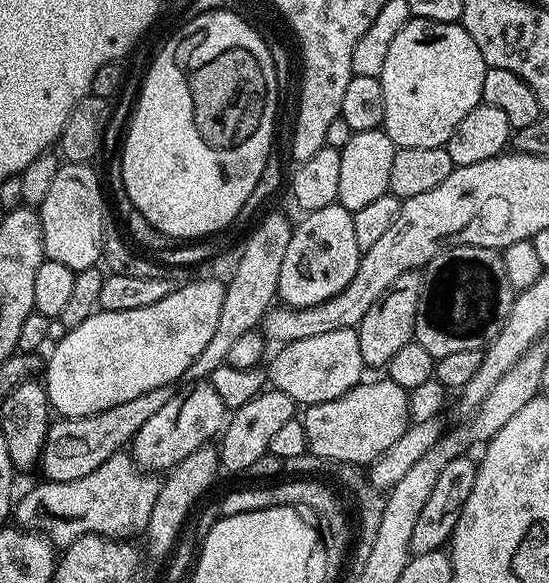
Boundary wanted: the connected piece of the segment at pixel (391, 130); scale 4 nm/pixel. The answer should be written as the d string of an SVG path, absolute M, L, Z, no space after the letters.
M412 18L393 38L379 75L385 94L381 128L396 148L446 146L457 122L482 101L487 69L462 23Z

